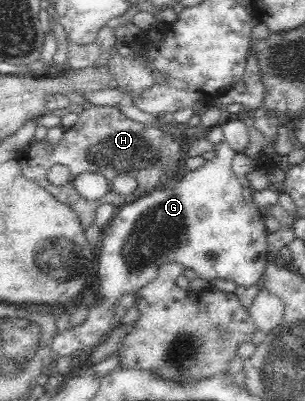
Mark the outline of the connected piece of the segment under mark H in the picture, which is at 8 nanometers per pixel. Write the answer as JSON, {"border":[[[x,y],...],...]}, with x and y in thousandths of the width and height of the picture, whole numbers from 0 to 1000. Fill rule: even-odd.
{"border":[[[282,264],[259,284],[259,294],[236,317],[210,327],[210,339],[180,369],[167,367],[157,347],[125,352],[98,349],[59,382],[52,399],[69,411],[79,441],[108,446],[115,426],[138,436],[174,411],[210,411],[230,426],[230,451],[216,461],[170,461],[170,456],[118,456],[167,481],[190,501],[226,511],[269,559],[269,574],[282,576],[298,551],[311,546],[315,519],[341,506],[361,506],[390,516],[489,481],[511,479],[567,449],[600,439],[597,409],[607,397],[607,367],[600,354],[577,349],[525,317],[492,309],[469,312],[407,289],[374,264]],[[259,431],[331,431],[354,449],[357,471],[341,491],[315,501],[275,496],[243,466],[239,446]],[[390,431],[420,434],[452,449],[452,466],[416,489],[387,486],[367,469],[370,441]]]}

